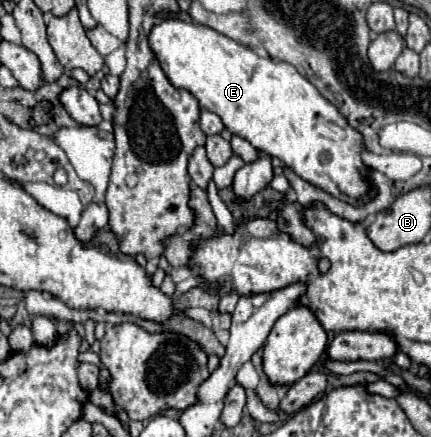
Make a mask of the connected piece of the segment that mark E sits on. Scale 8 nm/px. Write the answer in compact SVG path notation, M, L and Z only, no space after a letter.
M164 20L154 26L150 32L150 48L154 50L164 74L176 88L184 88L192 92L200 106L216 112L224 126L248 140L256 150L266 152L274 158L280 158L288 168L292 168L300 178L310 182L312 186L344 200L352 206L362 206L372 200L372 184L368 180L368 166L362 162L364 154L364 136L356 132L340 116L340 110L328 102L316 86L312 86L294 66L286 62L276 62L270 58L260 58L254 50L230 40L228 36L194 22L184 20Z

